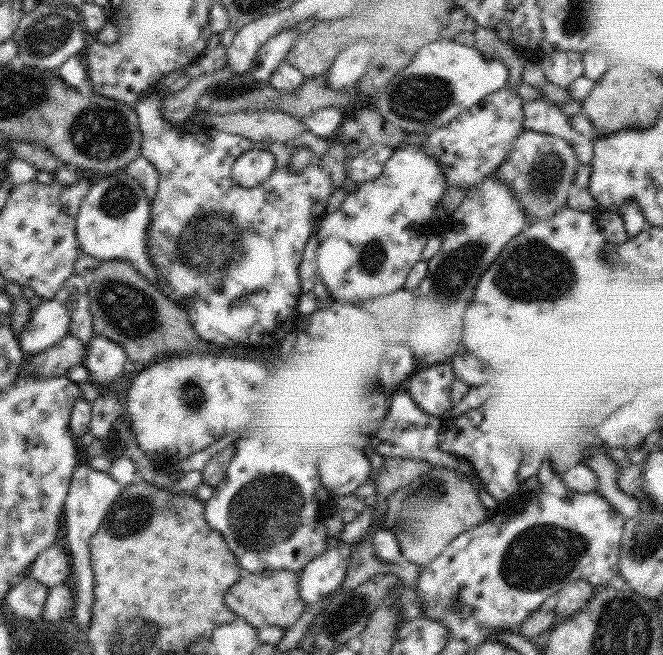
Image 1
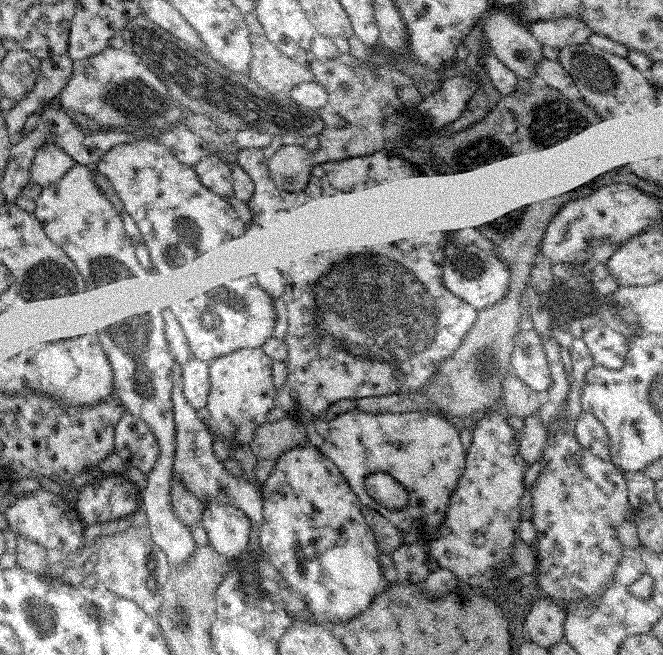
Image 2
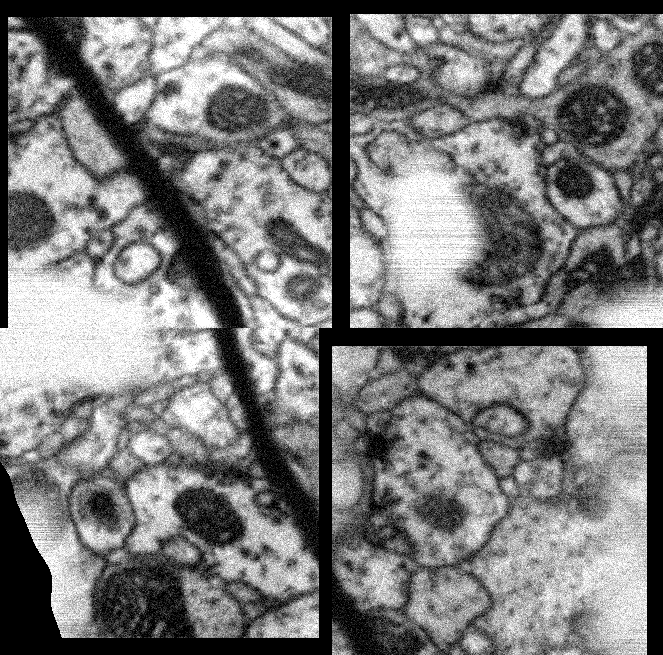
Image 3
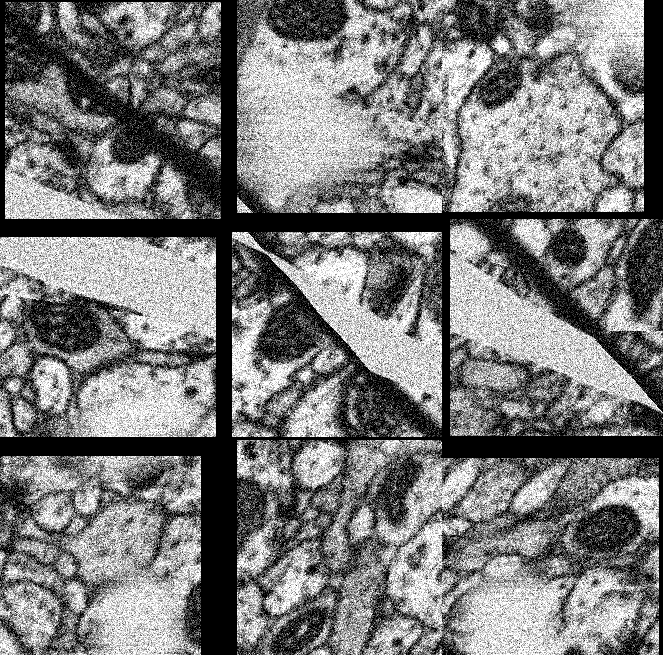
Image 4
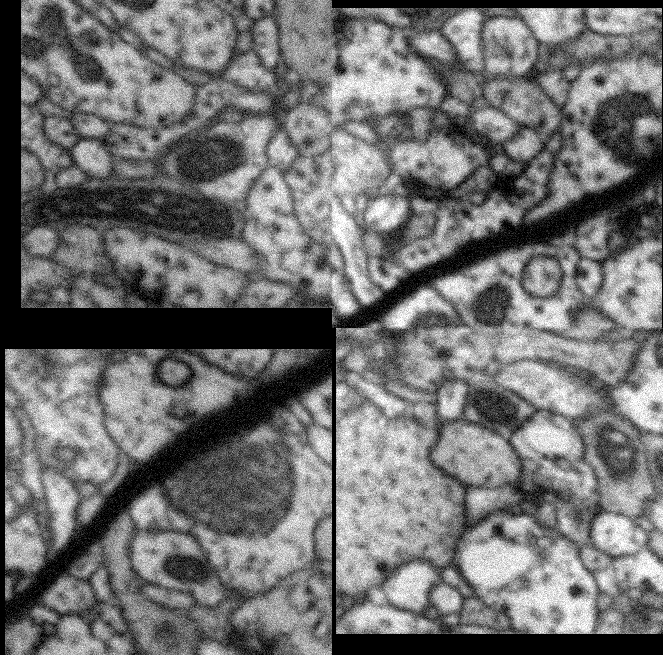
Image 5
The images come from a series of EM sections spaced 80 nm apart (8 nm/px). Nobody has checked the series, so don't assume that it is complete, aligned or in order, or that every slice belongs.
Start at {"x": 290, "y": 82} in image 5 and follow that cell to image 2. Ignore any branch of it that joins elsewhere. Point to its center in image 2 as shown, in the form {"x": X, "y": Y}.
{"x": 53, "y": 163}

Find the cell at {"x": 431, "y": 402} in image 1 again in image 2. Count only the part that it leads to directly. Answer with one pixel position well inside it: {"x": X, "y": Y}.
{"x": 135, "y": 442}

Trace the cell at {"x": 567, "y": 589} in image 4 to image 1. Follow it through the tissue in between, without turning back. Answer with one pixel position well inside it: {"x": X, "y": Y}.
{"x": 366, "y": 165}

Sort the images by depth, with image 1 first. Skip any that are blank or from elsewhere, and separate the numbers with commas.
1, 4, 3, 2, 5

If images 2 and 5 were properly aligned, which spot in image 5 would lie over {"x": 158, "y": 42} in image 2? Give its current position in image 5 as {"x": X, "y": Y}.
{"x": 201, "y": 222}

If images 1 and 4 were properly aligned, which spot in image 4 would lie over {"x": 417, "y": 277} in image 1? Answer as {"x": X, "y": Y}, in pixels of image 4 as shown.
{"x": 611, "y": 258}

